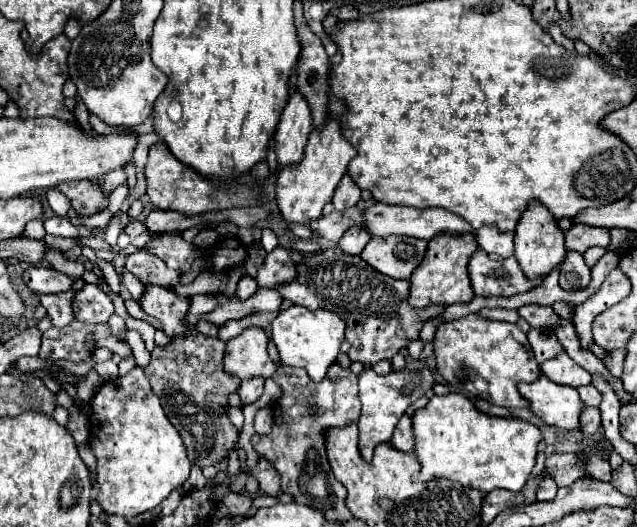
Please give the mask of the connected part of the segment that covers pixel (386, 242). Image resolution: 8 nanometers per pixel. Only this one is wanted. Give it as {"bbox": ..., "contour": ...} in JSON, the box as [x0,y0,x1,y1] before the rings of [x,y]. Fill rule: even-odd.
{"bbox":[361,236,427,278],"contour":[[[373,236],[363,248],[361,258],[391,278],[409,278],[425,256],[427,242],[411,236]]]}

